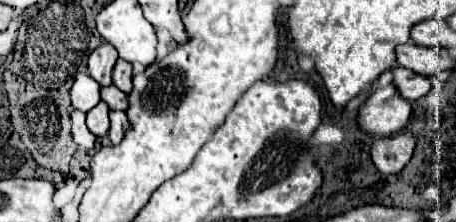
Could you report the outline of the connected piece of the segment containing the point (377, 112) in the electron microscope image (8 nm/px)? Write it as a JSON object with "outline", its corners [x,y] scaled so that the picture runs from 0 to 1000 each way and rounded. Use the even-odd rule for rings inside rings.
{"outline":[[[864,387],[816,414],[785,495],[785,559],[803,604],[851,622],[895,568],[899,468],[886,459]]]}

